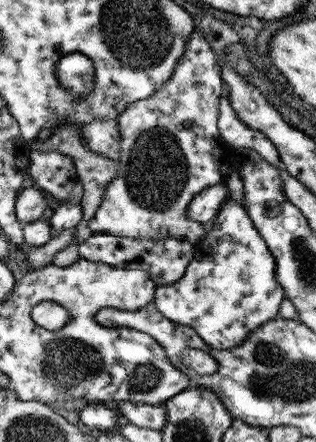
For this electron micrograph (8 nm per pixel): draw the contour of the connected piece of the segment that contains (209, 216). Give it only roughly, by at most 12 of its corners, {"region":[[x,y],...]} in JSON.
{"region":[[224,182],[189,200],[189,221],[209,225],[227,199]]}

